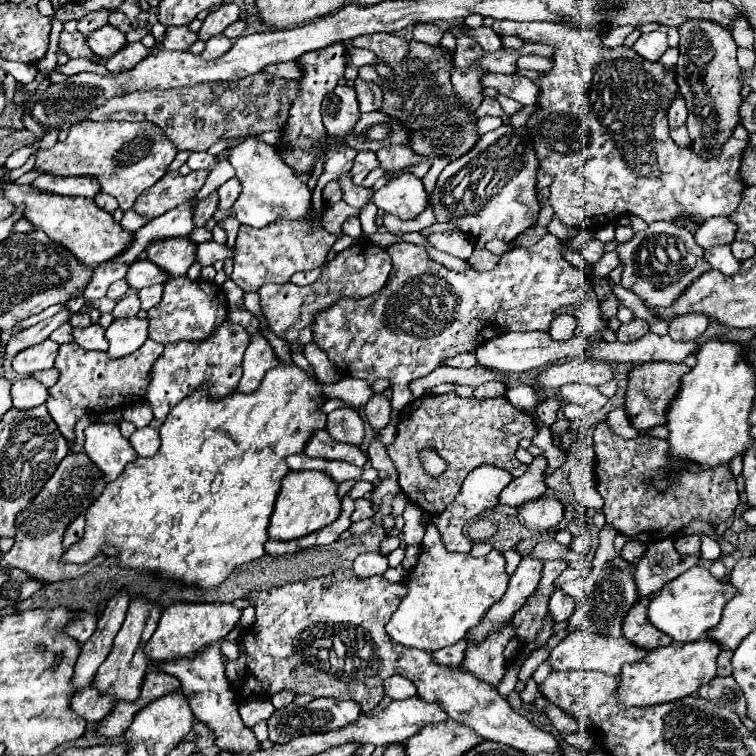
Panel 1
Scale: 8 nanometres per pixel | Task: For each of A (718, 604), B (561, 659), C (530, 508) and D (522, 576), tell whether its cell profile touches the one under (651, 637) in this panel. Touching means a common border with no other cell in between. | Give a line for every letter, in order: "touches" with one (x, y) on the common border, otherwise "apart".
A: touches (653, 624)
B: touches (635, 644)
C: apart
D: apart

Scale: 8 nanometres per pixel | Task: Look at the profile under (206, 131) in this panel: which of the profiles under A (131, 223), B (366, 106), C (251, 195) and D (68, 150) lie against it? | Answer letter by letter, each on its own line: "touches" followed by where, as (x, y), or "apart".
A: apart
B: apart
C: touches (217, 140)
D: touches (140, 121)

